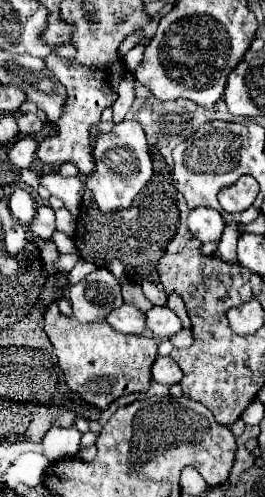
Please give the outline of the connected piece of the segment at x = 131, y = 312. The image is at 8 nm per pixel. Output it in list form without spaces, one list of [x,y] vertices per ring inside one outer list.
[[[123,304],[121,308],[113,310],[107,318],[105,318],[115,330],[123,332],[123,334],[147,334],[145,332],[145,316],[139,308],[135,308],[133,304]]]

